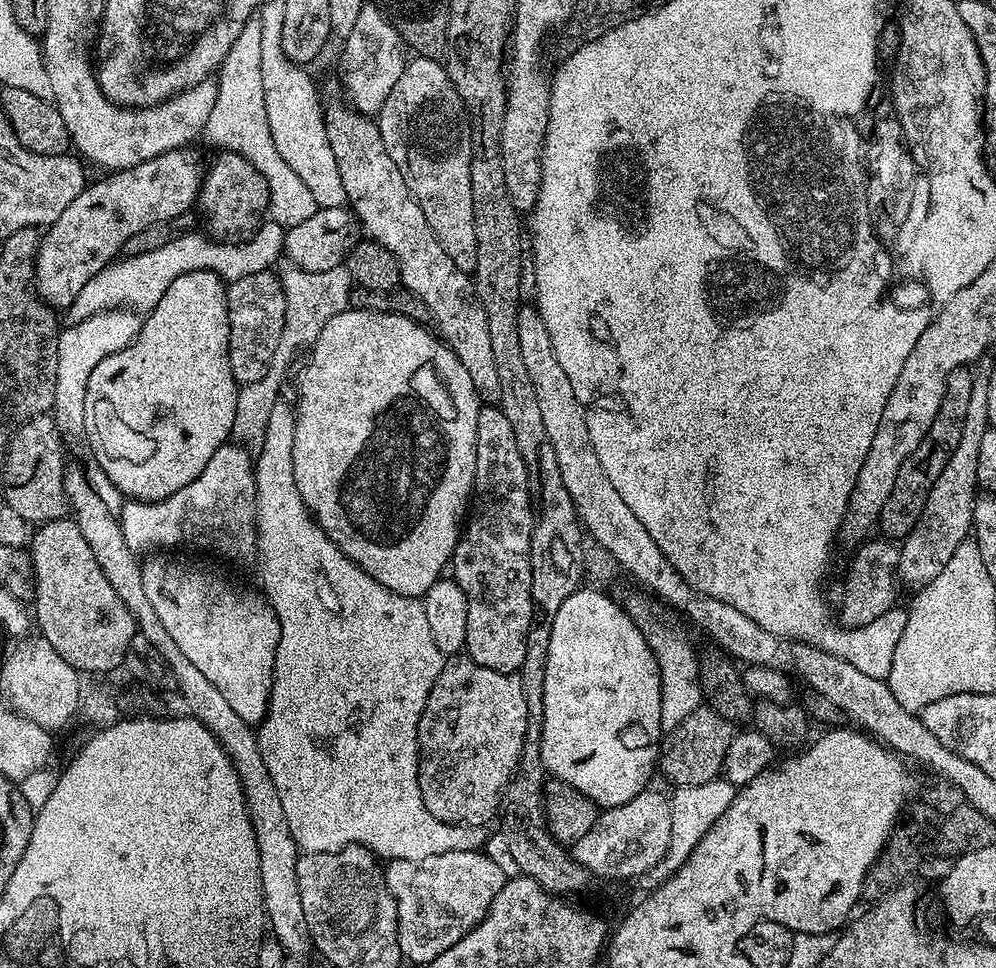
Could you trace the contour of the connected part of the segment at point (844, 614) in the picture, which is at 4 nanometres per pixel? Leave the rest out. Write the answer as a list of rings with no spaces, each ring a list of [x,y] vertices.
[[[869,538],[853,552],[856,553],[853,554],[852,561],[848,564],[848,573],[844,576],[844,593],[840,596],[840,612],[838,608],[839,623],[846,628],[866,626],[874,622],[874,618],[882,618],[882,614],[886,614],[898,604],[896,567],[900,557],[899,547],[887,538]]]

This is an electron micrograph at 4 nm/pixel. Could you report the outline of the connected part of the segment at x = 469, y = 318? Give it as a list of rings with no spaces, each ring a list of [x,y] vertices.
[[[343,99],[333,104],[325,103],[322,108],[324,127],[322,135],[334,150],[334,162],[338,162],[338,174],[342,174],[342,186],[346,186],[346,204],[360,222],[360,227],[371,239],[376,240],[398,262],[400,282],[430,308],[431,323],[436,323],[435,331],[439,333],[452,353],[466,366],[466,374],[470,374],[470,382],[474,382],[474,390],[481,401],[496,406],[500,402],[500,383],[498,369],[494,366],[494,353],[490,347],[490,329],[486,323],[486,310],[476,293],[473,277],[469,273],[458,270],[454,266],[454,258],[446,254],[442,242],[434,234],[430,222],[426,222],[426,214],[422,214],[422,206],[410,194],[410,186],[406,186],[406,178],[402,178],[402,170],[394,166],[394,158],[386,151],[386,142],[382,142],[379,123],[371,115],[359,112]]]

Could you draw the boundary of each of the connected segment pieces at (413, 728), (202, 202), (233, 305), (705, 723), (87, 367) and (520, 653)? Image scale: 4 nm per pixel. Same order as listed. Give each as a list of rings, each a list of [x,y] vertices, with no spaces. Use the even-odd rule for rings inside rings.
[[[281,398],[281,399],[278,399],[278,400],[276,400],[276,401],[275,401],[275,402],[274,402],[274,407],[273,407],[273,408],[271,408],[271,410],[270,410],[270,419],[269,419],[269,421],[268,421],[268,425],[266,425],[266,438],[265,438],[265,439],[264,439],[264,441],[263,441],[263,442],[262,442],[262,446],[261,446],[261,447],[260,447],[260,450],[259,450],[259,452],[257,452],[257,453],[255,453],[255,456],[254,456],[254,467],[255,467],[255,469],[256,469],[256,551],[257,551],[257,553],[258,553],[258,561],[259,561],[259,560],[260,560],[260,576],[261,576],[261,578],[262,578],[262,579],[264,579],[264,585],[262,585],[262,591],[263,591],[263,593],[264,593],[264,595],[265,595],[265,596],[267,596],[267,597],[268,597],[268,600],[269,600],[269,602],[271,602],[271,604],[272,604],[272,609],[273,609],[273,610],[274,610],[274,614],[275,614],[275,615],[276,615],[276,617],[277,617],[277,618],[278,618],[278,626],[279,626],[279,627],[280,627],[280,637],[279,637],[279,638],[278,638],[278,654],[277,654],[277,655],[276,655],[276,661],[275,661],[275,662],[274,662],[274,670],[273,670],[273,671],[272,671],[272,689],[271,689],[271,690],[270,690],[270,698],[269,698],[269,699],[268,699],[268,713],[267,713],[267,714],[266,714],[266,715],[265,715],[265,716],[264,716],[264,719],[263,719],[263,720],[261,720],[261,721],[260,721],[260,723],[259,723],[259,725],[258,725],[258,731],[257,731],[257,734],[256,734],[256,741],[257,741],[257,742],[258,742],[258,746],[259,746],[259,747],[260,747],[260,749],[261,749],[261,750],[262,750],[262,759],[263,759],[263,760],[264,760],[264,761],[266,761],[266,771],[267,771],[267,772],[269,772],[269,774],[270,774],[270,778],[271,778],[271,780],[273,780],[273,782],[274,782],[274,787],[276,787],[276,788],[277,788],[277,789],[278,789],[278,798],[279,798],[279,800],[281,800],[281,801],[282,801],[282,811],[283,811],[283,812],[284,812],[284,813],[285,813],[285,814],[286,814],[286,822],[290,822],[290,834],[294,834],[294,842],[295,842],[295,843],[296,843],[296,847],[297,847],[297,848],[299,848],[299,849],[300,849],[300,851],[301,851],[301,853],[306,853],[306,852],[337,852],[337,851],[338,851],[338,850],[342,850],[342,849],[343,849],[343,848],[345,848],[345,847],[346,847],[346,846],[350,846],[350,845],[351,845],[351,844],[360,844],[360,845],[362,845],[362,847],[364,847],[364,848],[368,848],[368,849],[370,849],[370,851],[372,851],[372,852],[375,852],[375,853],[376,853],[376,855],[377,855],[377,857],[380,857],[380,858],[383,858],[383,859],[384,859],[384,860],[385,860],[385,861],[389,861],[389,860],[421,860],[421,859],[422,859],[422,858],[430,858],[430,857],[431,857],[431,856],[433,856],[433,855],[434,855],[434,854],[446,854],[446,853],[447,853],[447,852],[453,852],[453,851],[454,851],[454,850],[466,850],[466,851],[467,851],[467,852],[474,852],[474,851],[477,851],[477,850],[480,850],[480,849],[483,849],[483,848],[484,848],[484,847],[485,847],[485,845],[487,845],[487,843],[488,843],[488,837],[489,837],[489,835],[490,835],[490,832],[489,832],[489,829],[488,829],[488,828],[487,828],[487,827],[484,827],[484,826],[481,826],[481,827],[479,827],[479,828],[471,828],[471,826],[469,826],[469,825],[468,825],[468,824],[447,824],[447,823],[446,823],[446,822],[442,822],[442,821],[441,821],[441,820],[439,820],[439,819],[438,819],[438,818],[434,818],[434,814],[430,814],[430,810],[426,810],[426,802],[422,802],[422,790],[421,790],[421,789],[420,789],[420,787],[419,787],[419,786],[418,786],[418,766],[419,766],[419,765],[420,765],[420,747],[419,747],[419,746],[418,746],[418,722],[419,722],[419,721],[420,721],[420,719],[421,719],[421,718],[422,718],[422,710],[423,710],[423,709],[424,709],[424,707],[425,707],[425,706],[426,706],[426,698],[430,698],[430,690],[431,690],[431,689],[432,689],[432,687],[433,687],[433,686],[434,686],[434,682],[435,682],[435,681],[436,681],[436,679],[437,679],[437,678],[438,678],[438,674],[439,674],[439,673],[440,673],[440,671],[441,671],[441,670],[442,670],[442,666],[443,666],[443,665],[444,665],[444,662],[445,662],[445,659],[446,659],[446,657],[445,657],[445,655],[444,655],[444,653],[442,653],[442,652],[440,652],[440,651],[439,651],[439,650],[438,650],[438,645],[436,645],[436,644],[435,644],[435,642],[434,642],[434,637],[432,637],[432,635],[430,635],[430,625],[429,625],[429,624],[428,624],[428,621],[427,621],[427,619],[426,619],[426,610],[425,610],[425,609],[424,609],[424,601],[423,601],[423,599],[420,599],[420,598],[417,598],[417,597],[414,597],[414,596],[403,596],[403,595],[402,595],[402,594],[398,594],[398,593],[397,593],[397,592],[395,592],[395,591],[394,591],[394,590],[390,590],[390,589],[389,589],[389,588],[387,588],[387,587],[386,587],[386,586],[382,586],[382,585],[381,585],[381,584],[380,584],[380,583],[379,583],[379,582],[377,582],[377,580],[375,580],[375,579],[374,579],[374,578],[370,578],[370,574],[366,574],[366,570],[362,570],[362,569],[361,569],[361,568],[360,568],[360,567],[358,567],[358,566],[357,566],[357,565],[356,565],[356,563],[354,563],[354,561],[353,561],[353,560],[352,560],[352,559],[350,559],[350,558],[349,558],[349,557],[348,557],[348,556],[347,556],[347,554],[346,554],[346,553],[345,553],[345,552],[343,552],[343,550],[342,550],[342,549],[340,549],[340,548],[339,548],[339,547],[338,547],[338,545],[337,545],[337,544],[335,544],[335,542],[334,542],[334,541],[333,541],[333,540],[331,540],[331,539],[330,539],[330,537],[329,537],[329,536],[328,536],[328,535],[327,535],[327,534],[325,534],[325,533],[324,533],[324,532],[323,532],[323,530],[322,530],[322,529],[321,529],[321,528],[320,528],[320,525],[319,525],[319,524],[317,524],[317,523],[316,523],[316,518],[315,518],[315,516],[313,516],[313,515],[312,515],[312,513],[311,513],[311,512],[309,512],[309,510],[308,510],[308,508],[307,508],[307,507],[306,507],[306,505],[304,505],[304,499],[303,499],[303,498],[302,498],[302,494],[298,494],[298,486],[297,486],[297,485],[296,485],[296,483],[295,483],[295,482],[294,482],[294,430],[295,430],[295,429],[296,429],[296,409],[295,409],[295,407],[293,407],[293,405],[292,405],[292,404],[291,404],[291,403],[290,403],[290,404],[289,404],[289,405],[288,405],[288,404],[287,404],[287,402],[286,402],[286,400],[287,400],[287,399],[284,399],[284,398]]]
[[[227,150],[215,153],[217,156],[207,165],[204,181],[200,187],[198,208],[204,211],[208,219],[207,231],[213,237],[225,242],[239,242],[252,235],[260,227],[268,210],[270,190],[266,186],[266,178],[242,158],[242,154],[234,154]]]
[[[269,270],[258,274],[246,274],[246,278],[238,278],[227,285],[228,289],[228,317],[230,318],[230,370],[234,374],[237,385],[243,386],[250,382],[258,382],[262,374],[270,366],[274,358],[274,350],[280,341],[282,326],[286,322],[286,298],[283,297],[283,288],[280,285],[279,275]]]
[[[701,706],[693,710],[677,728],[667,733],[658,761],[659,771],[677,788],[700,786],[717,779],[724,771],[726,750],[734,735],[734,725],[722,718],[713,708]]]
[[[117,310],[94,314],[82,322],[65,327],[58,338],[58,378],[54,390],[54,419],[61,433],[83,433],[86,410],[86,386],[88,375],[102,362],[102,358],[113,356],[127,348],[140,333],[141,317],[131,310]]]
[[[514,441],[512,448],[496,448],[496,444],[492,444],[484,456],[476,456],[470,511],[450,561],[451,579],[462,586],[462,594],[466,594],[468,617],[464,652],[471,660],[478,662],[478,666],[486,666],[486,670],[512,672],[518,670],[522,666],[522,658],[526,658],[526,634],[534,622],[530,566],[533,519],[526,466],[522,462],[522,454],[518,454],[518,442]]]

